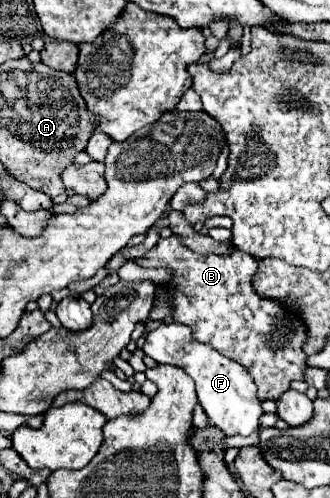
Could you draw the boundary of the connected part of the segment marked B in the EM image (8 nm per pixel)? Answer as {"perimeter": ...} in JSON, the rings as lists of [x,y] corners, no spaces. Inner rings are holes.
{"perimeter":[[[177,236],[161,238],[143,258],[135,260],[139,266],[169,266],[173,278],[157,286],[157,298],[173,298],[173,318],[193,330],[193,338],[211,346],[219,354],[243,364],[257,386],[257,398],[277,400],[289,390],[293,380],[303,380],[307,368],[307,354],[301,350],[305,342],[305,326],[299,318],[289,318],[273,300],[261,298],[253,292],[251,278],[257,270],[257,260],[235,250],[229,256],[195,254],[181,246]],[[285,330],[285,336],[273,340],[273,334]]]}

